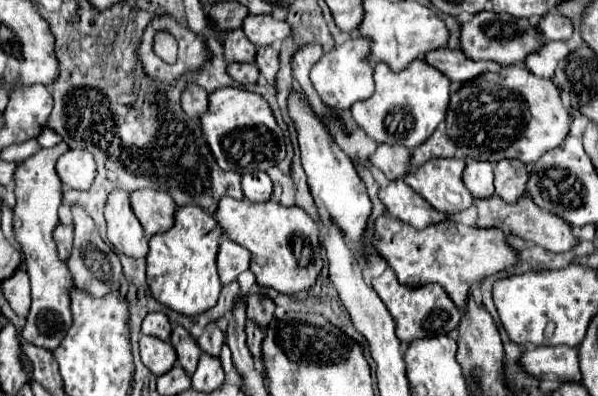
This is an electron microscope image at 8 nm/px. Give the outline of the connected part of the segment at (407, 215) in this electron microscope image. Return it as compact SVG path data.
M404 179L390 181L378 191L378 197L390 217L406 221L416 229L424 229L426 225L446 219L436 209L430 209L430 205L426 205L426 201L422 201L422 197L418 197L418 193L404 183Z

